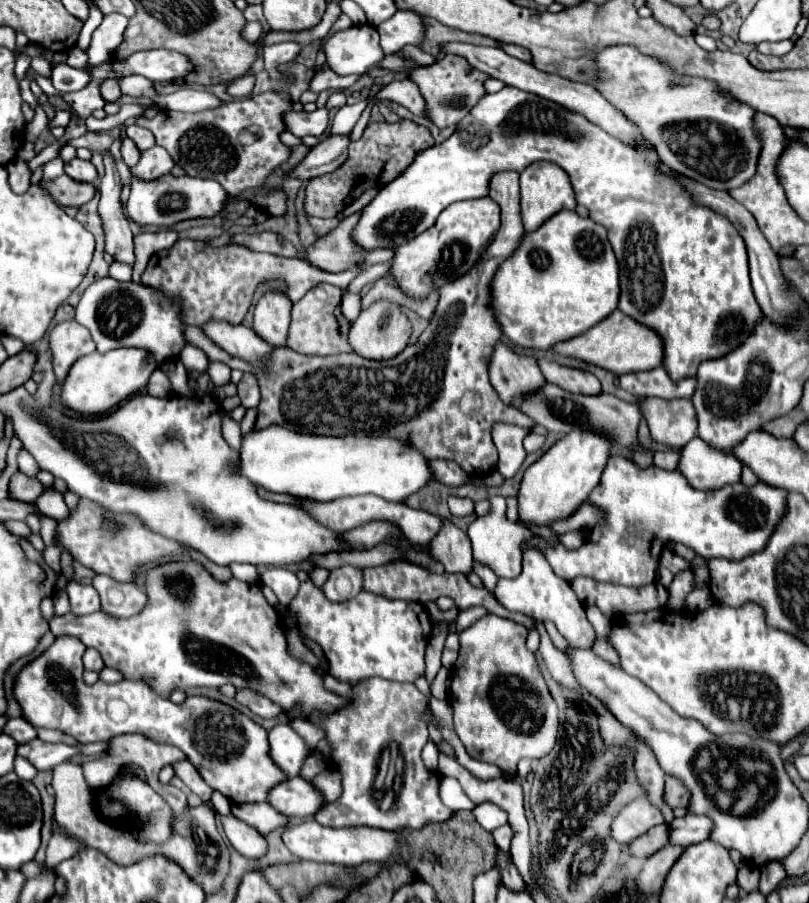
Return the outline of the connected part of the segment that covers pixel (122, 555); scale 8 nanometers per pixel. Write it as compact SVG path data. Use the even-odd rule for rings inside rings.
M80 498L78 508L74 512L70 512L70 516L58 524L58 542L60 546L46 547L43 551L44 561L54 571L59 572L62 550L68 550L76 558L76 562L92 568L96 574L108 574L110 578L120 580L120 582L132 582L132 578L144 564L156 564L156 562L162 562L162 558L166 558L166 556L184 552L176 542L162 538L162 536L150 532L148 528L144 528L138 518L116 516L86 498ZM104 516L122 522L124 528L118 534L104 532L102 530Z

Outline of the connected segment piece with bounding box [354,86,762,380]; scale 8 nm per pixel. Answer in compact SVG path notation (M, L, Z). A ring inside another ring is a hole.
M504 86L496 94L482 96L482 100L478 100L478 104L462 118L462 122L456 126L456 132L448 140L418 152L410 168L406 168L396 180L380 188L370 204L364 206L360 212L360 220L354 226L354 242L364 252L376 248L396 248L404 242L410 242L414 236L430 228L446 206L458 200L486 196L490 178L496 172L522 172L528 164L538 160L550 160L564 168L574 186L576 202L590 210L590 218L594 222L600 222L604 228L608 228L608 240L620 264L622 294L618 310L660 334L664 342L662 366L672 380L696 376L698 364L702 360L726 356L726 352L734 350L738 344L742 344L744 338L750 336L750 332L754 332L754 324L762 318L762 310L752 292L746 246L738 230L724 216L718 216L710 208L692 204L690 194L676 180L656 176L654 152L638 154L630 146L622 144L614 136L584 120L582 116L566 112L562 106L552 104L550 100L510 86ZM536 122L544 126L534 128ZM638 226L648 226L648 230L640 232L640 244L628 244L632 230Z

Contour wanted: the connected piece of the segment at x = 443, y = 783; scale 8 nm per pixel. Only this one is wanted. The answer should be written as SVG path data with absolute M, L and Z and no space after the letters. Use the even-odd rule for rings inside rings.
M440 776L440 798L444 802L444 806L448 806L450 810L472 810L474 802L464 794L462 786L458 784L456 778L452 776Z

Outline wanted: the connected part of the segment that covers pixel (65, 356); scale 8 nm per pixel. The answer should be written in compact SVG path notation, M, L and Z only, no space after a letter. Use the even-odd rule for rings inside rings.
M64 320L62 324L56 324L50 332L50 350L54 358L54 372L58 382L62 382L70 370L70 366L86 354L92 354L96 350L94 340L82 324L76 320Z

